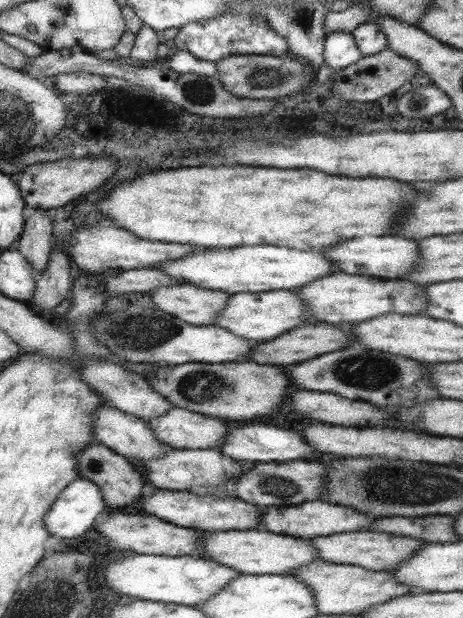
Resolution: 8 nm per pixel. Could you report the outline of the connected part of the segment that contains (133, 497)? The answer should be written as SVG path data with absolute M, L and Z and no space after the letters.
M90 443L86 444L82 450L76 452L76 461L78 461L78 472L80 479L91 480L99 487L103 493L103 499L106 501L106 507L112 511L124 511L134 507L134 502L140 500L142 496L142 479L140 475L132 469L132 465L126 461L122 455L114 453L104 444Z

